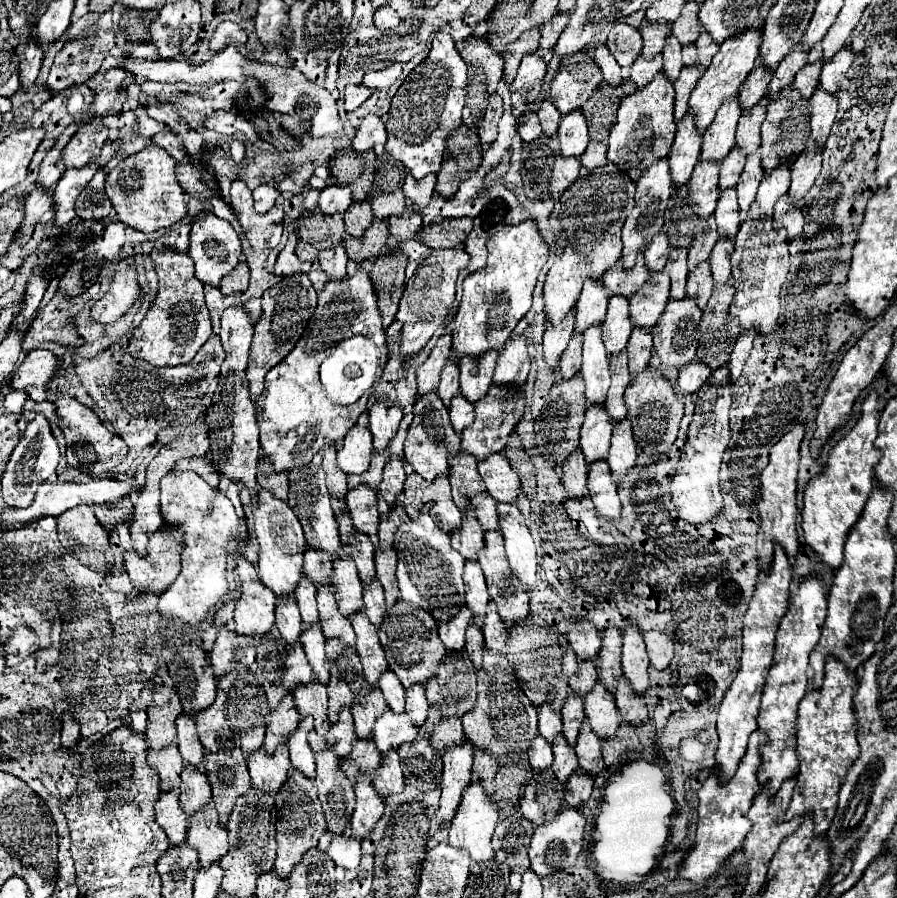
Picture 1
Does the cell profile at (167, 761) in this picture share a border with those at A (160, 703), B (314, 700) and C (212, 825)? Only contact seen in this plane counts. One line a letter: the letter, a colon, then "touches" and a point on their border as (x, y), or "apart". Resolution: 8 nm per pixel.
A: touches (161, 748)
B: apart
C: apart

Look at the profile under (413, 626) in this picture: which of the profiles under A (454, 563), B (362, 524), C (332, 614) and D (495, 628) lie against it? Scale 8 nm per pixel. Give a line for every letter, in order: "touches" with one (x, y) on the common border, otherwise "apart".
A: touches (421, 608)
B: apart
C: apart
D: apart

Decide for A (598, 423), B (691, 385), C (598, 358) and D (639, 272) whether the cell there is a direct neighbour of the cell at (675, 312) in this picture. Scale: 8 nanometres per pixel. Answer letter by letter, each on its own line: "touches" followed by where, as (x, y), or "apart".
A: apart
B: touches (687, 364)
C: apart
D: apart

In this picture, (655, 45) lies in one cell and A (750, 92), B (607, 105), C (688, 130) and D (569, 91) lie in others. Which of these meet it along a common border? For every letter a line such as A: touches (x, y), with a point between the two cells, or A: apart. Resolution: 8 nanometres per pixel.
A: apart
B: apart
C: apart
D: apart

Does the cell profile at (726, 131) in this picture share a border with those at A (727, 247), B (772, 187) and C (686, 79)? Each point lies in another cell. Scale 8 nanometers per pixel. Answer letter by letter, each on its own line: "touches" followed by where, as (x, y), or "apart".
A: apart
B: apart
C: apart

